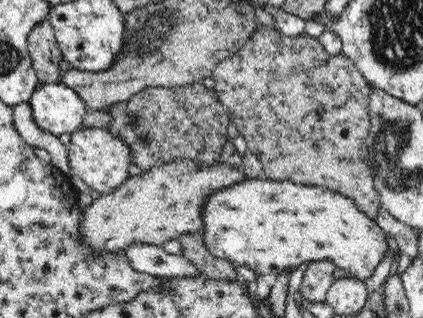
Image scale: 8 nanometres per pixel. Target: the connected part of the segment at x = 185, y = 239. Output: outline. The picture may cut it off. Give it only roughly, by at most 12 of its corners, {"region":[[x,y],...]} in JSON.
{"region":[[201,231],[177,238],[180,255],[210,278],[235,282],[234,263],[213,256]]}

